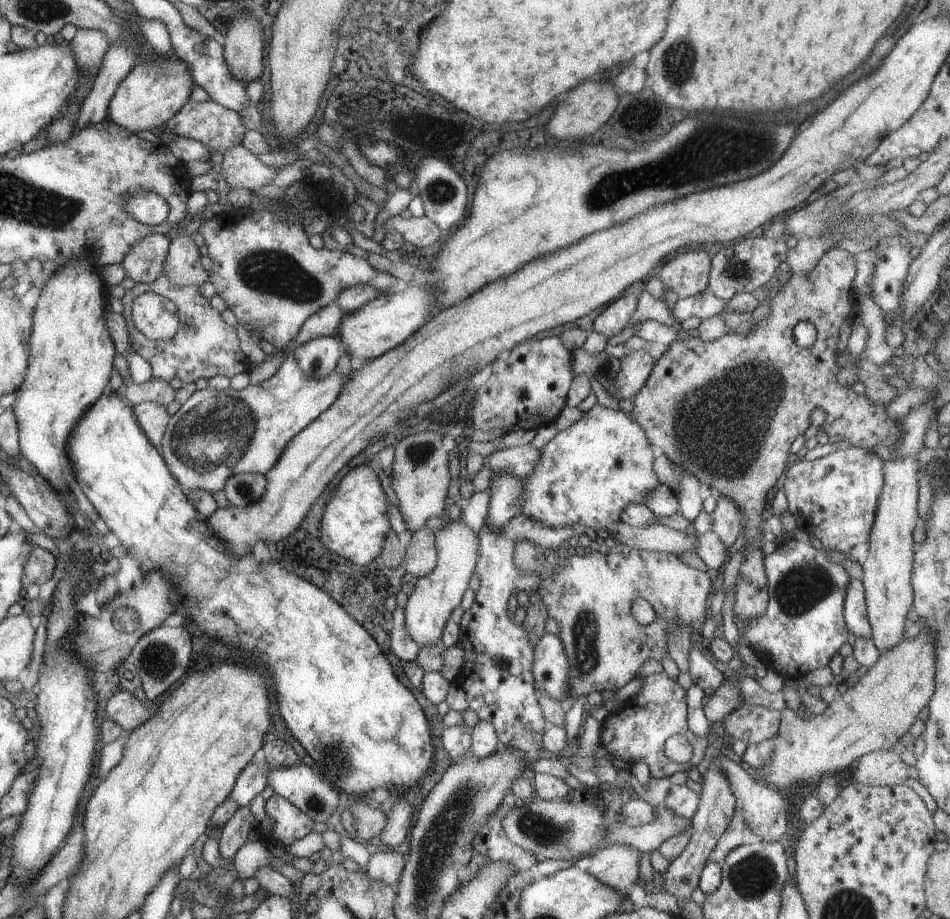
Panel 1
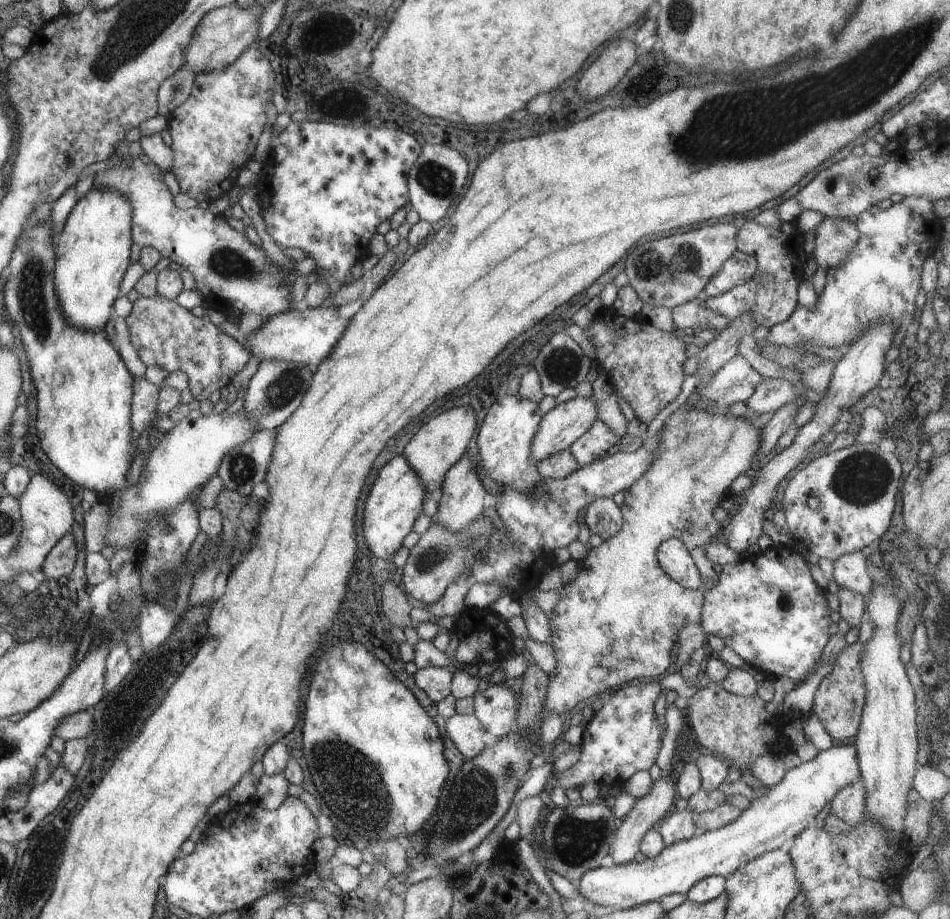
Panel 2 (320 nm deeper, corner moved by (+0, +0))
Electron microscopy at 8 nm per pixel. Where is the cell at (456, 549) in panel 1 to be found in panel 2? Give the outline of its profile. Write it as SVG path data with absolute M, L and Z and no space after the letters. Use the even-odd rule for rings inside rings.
M465 454L449 468L449 471L446 472L443 478L443 485L441 486L443 495L434 519L436 523L440 523L441 527L446 527L454 535L456 535L459 530L466 528L466 526L472 523L474 519L477 519L478 516L482 515L489 501L486 488L484 488L482 481L480 481L476 473L474 459L478 461L477 458Z

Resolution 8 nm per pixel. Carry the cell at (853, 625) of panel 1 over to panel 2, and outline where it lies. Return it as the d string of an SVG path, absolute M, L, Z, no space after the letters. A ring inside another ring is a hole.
M856 551L843 554L833 562L833 576L838 586L860 593L864 598L874 585L867 571L866 559L862 551Z

